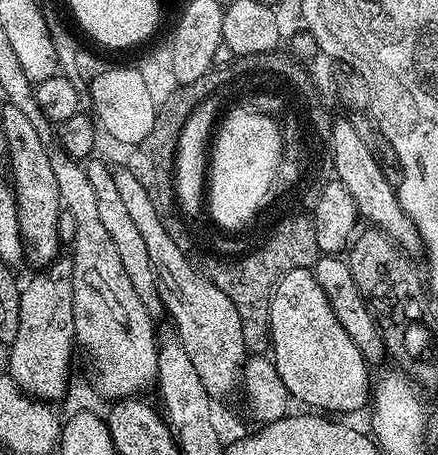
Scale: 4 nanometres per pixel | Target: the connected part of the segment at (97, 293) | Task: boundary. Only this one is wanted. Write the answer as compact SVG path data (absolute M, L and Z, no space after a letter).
M54 146L50 148L52 171L60 186L65 211L76 218L74 258L74 338L86 347L94 367L94 388L106 402L141 397L158 383L158 341L156 324L144 310L140 294L132 290L132 281L120 262L112 234L108 234L96 207L96 194L88 183L88 174L79 161Z

